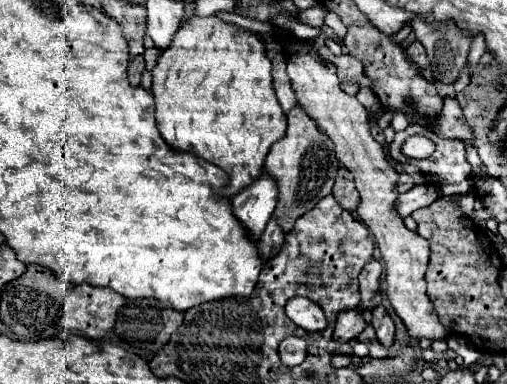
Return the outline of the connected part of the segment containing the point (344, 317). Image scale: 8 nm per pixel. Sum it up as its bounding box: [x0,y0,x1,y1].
[332,310,366,344]

